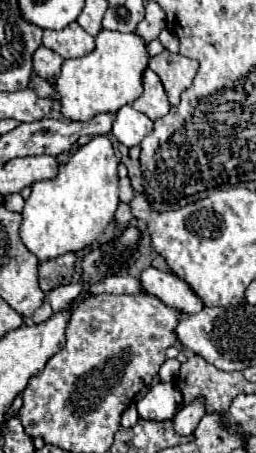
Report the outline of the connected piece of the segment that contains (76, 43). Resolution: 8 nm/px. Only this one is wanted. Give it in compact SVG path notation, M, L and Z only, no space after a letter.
M77 22L69 24L63 30L45 30L43 34L43 46L51 48L63 58L79 58L95 48L93 36L89 36Z

